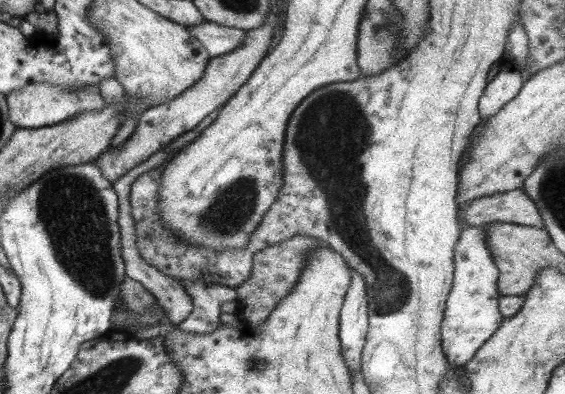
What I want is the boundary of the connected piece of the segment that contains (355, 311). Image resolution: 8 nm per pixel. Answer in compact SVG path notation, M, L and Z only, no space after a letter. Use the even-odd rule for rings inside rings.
M349 269L349 273L350 273L350 283L348 286L348 289L346 290L345 296L344 296L344 301L342 302L341 305L341 310L339 313L339 320L338 320L338 338L340 341L340 353L341 353L341 358L343 359L343 362L345 363L345 366L348 368L348 372L350 373L350 378L351 378L351 374L354 374L354 372L358 372L358 370L360 370L360 360L361 360L361 355L362 355L362 350L365 344L365 336L367 333L367 324L368 324L368 314L367 314L367 301L366 301L366 290L365 290L365 283L363 282L362 276L359 276L357 273L355 273L355 271L353 271L352 269Z

